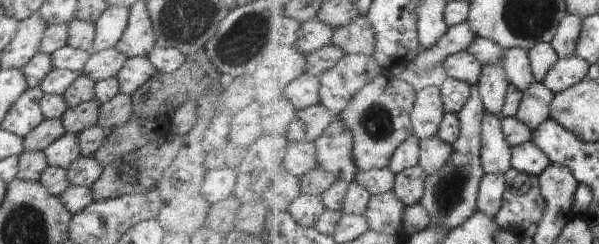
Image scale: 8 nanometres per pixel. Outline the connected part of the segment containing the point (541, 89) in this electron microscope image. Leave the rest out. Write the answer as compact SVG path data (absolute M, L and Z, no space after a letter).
M537 81L526 90L518 119L528 124L534 131L538 130L543 123L552 118L552 102L555 101L555 91L546 87L544 82Z

